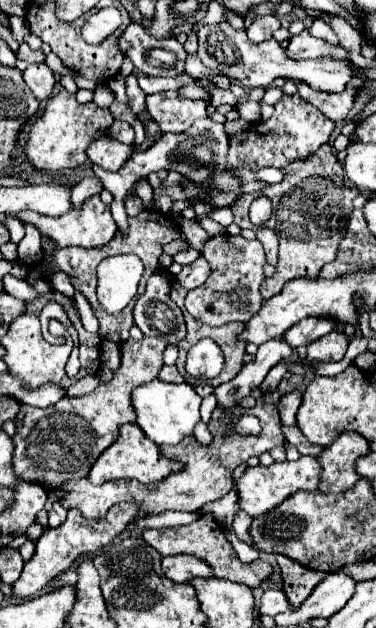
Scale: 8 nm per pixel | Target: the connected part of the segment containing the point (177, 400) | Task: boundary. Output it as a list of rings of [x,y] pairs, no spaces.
[[[147,383],[143,387],[135,389],[133,403],[135,403],[135,413],[137,413],[137,425],[145,431],[149,439],[153,439],[157,445],[179,445],[185,437],[193,437],[195,425],[201,421],[199,407],[201,407],[201,397],[195,393],[195,387],[191,383]]]

